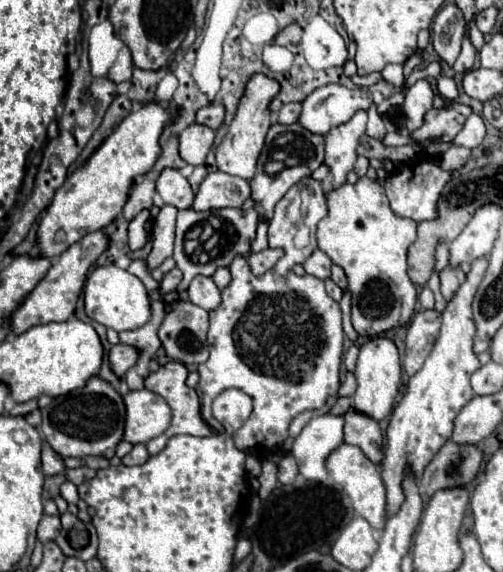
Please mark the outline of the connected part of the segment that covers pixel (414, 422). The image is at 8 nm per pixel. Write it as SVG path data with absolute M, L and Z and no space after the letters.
M477 259L471 265L471 273L467 275L467 281L459 287L457 295L447 303L447 309L443 311L443 327L431 355L427 357L425 365L409 379L407 393L391 413L387 427L387 449L381 465L383 467L381 473L387 487L389 515L391 511L399 509L399 503L403 503L401 479L407 459L411 459L411 469L415 471L415 477L419 477L423 473L423 467L427 467L427 463L431 461L431 455L435 455L435 451L439 451L439 447L447 439L451 439L453 421L459 415L459 411L473 399L469 377L481 367L481 363L473 351L475 321L471 315L471 301L485 275L485 269L487 269L487 259Z

